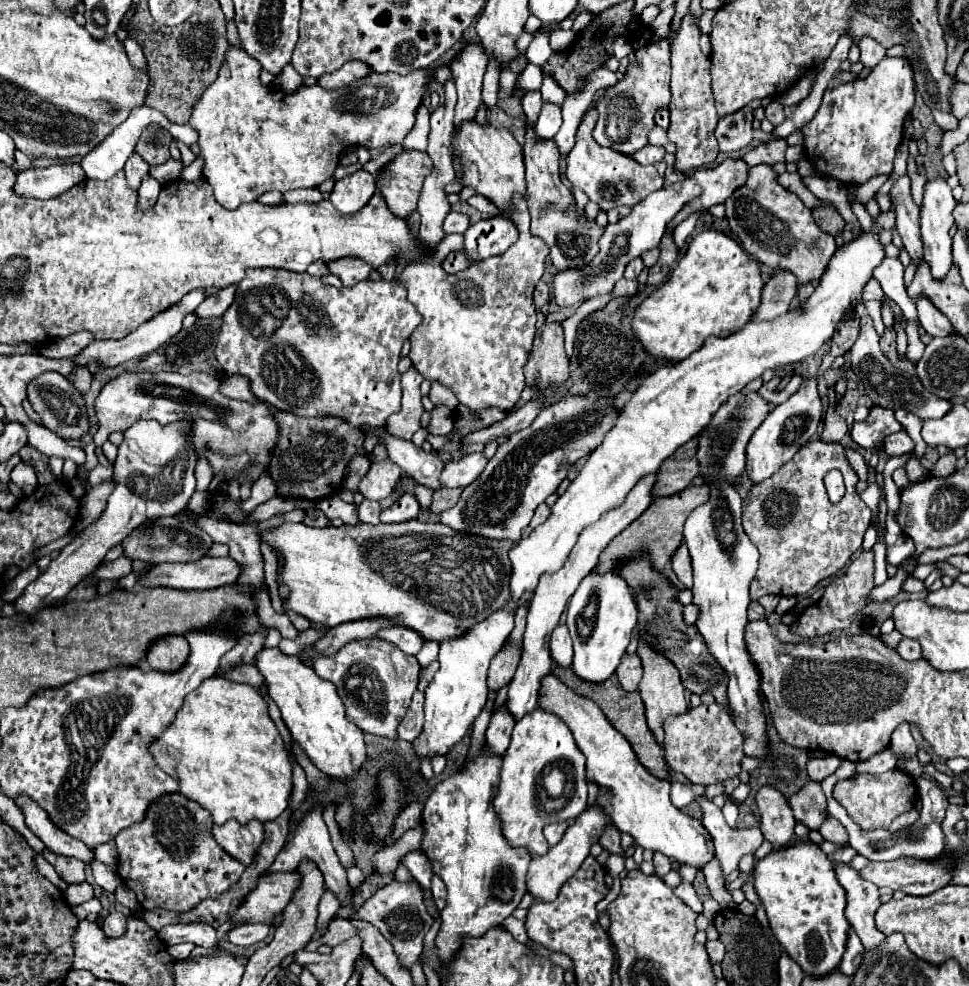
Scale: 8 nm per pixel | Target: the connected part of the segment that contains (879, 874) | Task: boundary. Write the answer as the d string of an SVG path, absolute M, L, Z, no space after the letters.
M899 858L893 862L869 862L859 874L875 886L903 890L909 896L927 896L949 884L951 862L919 862L913 858Z

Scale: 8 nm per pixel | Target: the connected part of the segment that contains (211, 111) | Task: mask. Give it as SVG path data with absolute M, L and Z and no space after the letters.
M229 48L217 80L203 92L203 98L195 104L189 120L189 124L199 132L201 156L205 160L203 176L213 186L217 202L227 210L235 210L243 202L253 202L267 190L287 192L295 188L317 188L333 176L339 165L340 152L353 144L373 150L403 142L415 124L415 112L421 106L429 84L435 80L435 68L427 68L415 70L407 76L393 72L367 74L367 78L355 80L351 86L339 90L301 86L295 94L285 94L271 92L263 86L259 72L259 62L243 48Z

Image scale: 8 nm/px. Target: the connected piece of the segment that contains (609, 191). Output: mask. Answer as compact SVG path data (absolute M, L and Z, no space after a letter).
M591 110L575 136L575 148L567 156L567 178L575 188L581 188L589 200L597 202L601 210L611 210L617 206L635 206L647 194L663 188L663 176L655 170L655 166L641 166L631 156L623 156L611 148L601 148L595 144L591 132L597 122L597 110Z

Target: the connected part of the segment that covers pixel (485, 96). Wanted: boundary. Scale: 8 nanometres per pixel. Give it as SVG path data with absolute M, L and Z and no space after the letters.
M491 59L484 74L482 86L482 102L487 107L493 107L497 103L499 91L499 67L495 60Z

